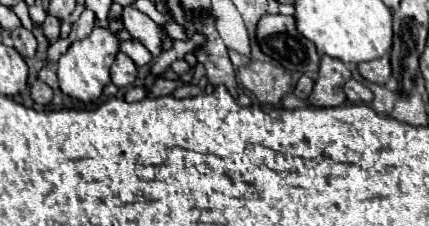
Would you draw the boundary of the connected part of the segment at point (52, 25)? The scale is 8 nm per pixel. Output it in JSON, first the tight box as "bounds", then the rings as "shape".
{"bounds":[42,16,60,42],"shape":[[[46,16],[46,20],[44,20],[44,24],[42,24],[42,28],[44,28],[44,36],[50,40],[50,42],[54,42],[54,40],[58,40],[58,36],[60,36],[60,20],[58,18],[54,18],[54,16]]]}

